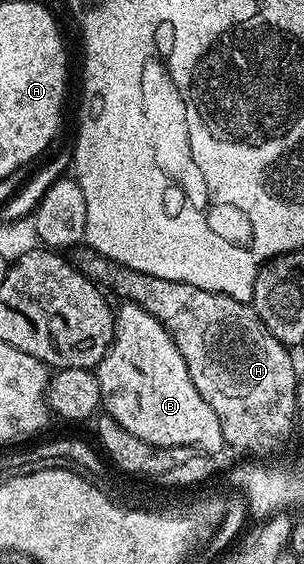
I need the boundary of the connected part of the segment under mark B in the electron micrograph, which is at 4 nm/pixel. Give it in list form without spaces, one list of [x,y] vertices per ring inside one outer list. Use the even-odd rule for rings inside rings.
[[[130,301],[116,306],[113,318],[113,342],[109,345],[109,350],[103,355],[103,359],[97,364],[95,372],[99,379],[101,404],[104,412],[108,416],[115,418],[124,429],[131,431],[131,435],[135,435],[139,439],[143,439],[147,443],[158,445],[159,447],[196,445],[197,448],[204,449],[210,455],[217,455],[220,449],[224,450],[226,448],[225,440],[223,439],[223,427],[219,427],[219,418],[215,416],[215,411],[211,411],[211,407],[207,407],[207,399],[203,399],[203,395],[199,395],[199,391],[195,391],[195,383],[191,383],[191,375],[187,371],[187,363],[183,363],[183,355],[179,355],[179,347],[175,347],[171,335],[163,327],[163,323],[159,323],[159,319],[155,319],[153,315],[147,311],[143,311],[143,307],[139,307]]]

